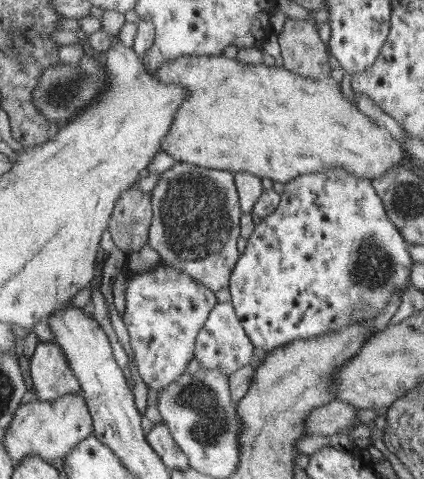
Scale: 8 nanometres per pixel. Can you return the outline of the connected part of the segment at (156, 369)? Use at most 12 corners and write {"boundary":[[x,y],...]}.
{"boundary":[[160,263],[126,274],[122,319],[140,376],[178,381],[218,304]]}

